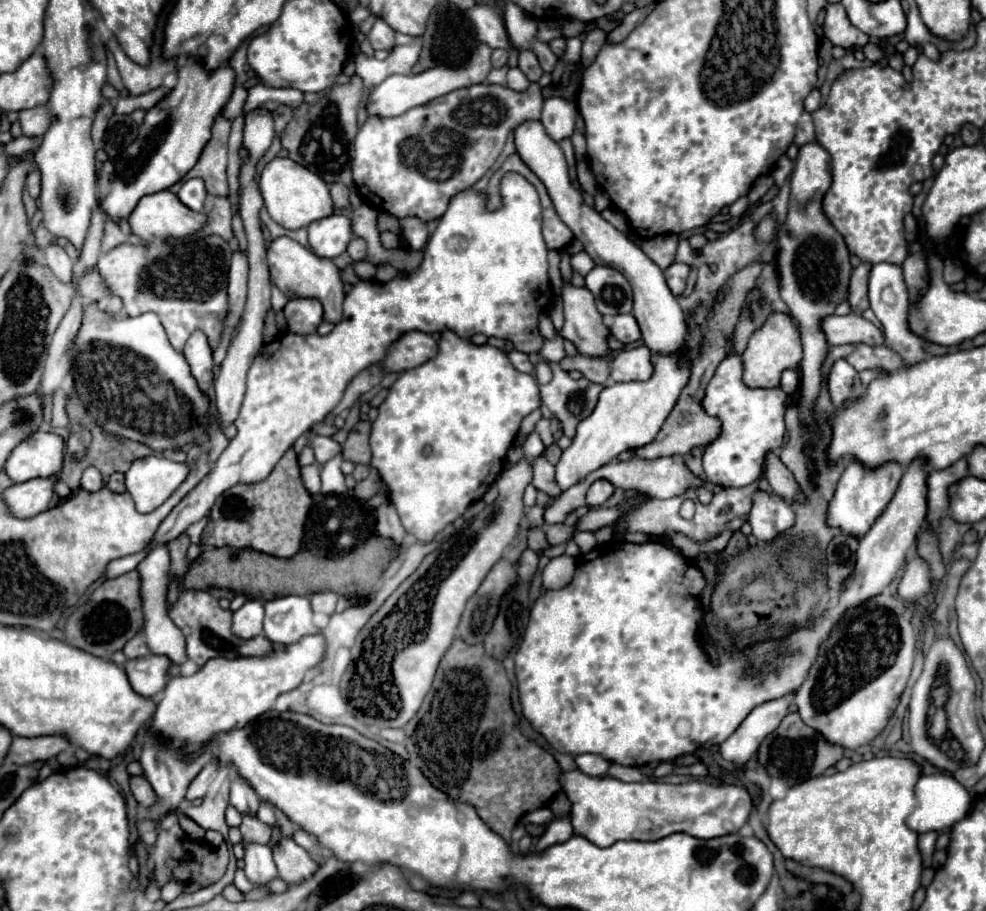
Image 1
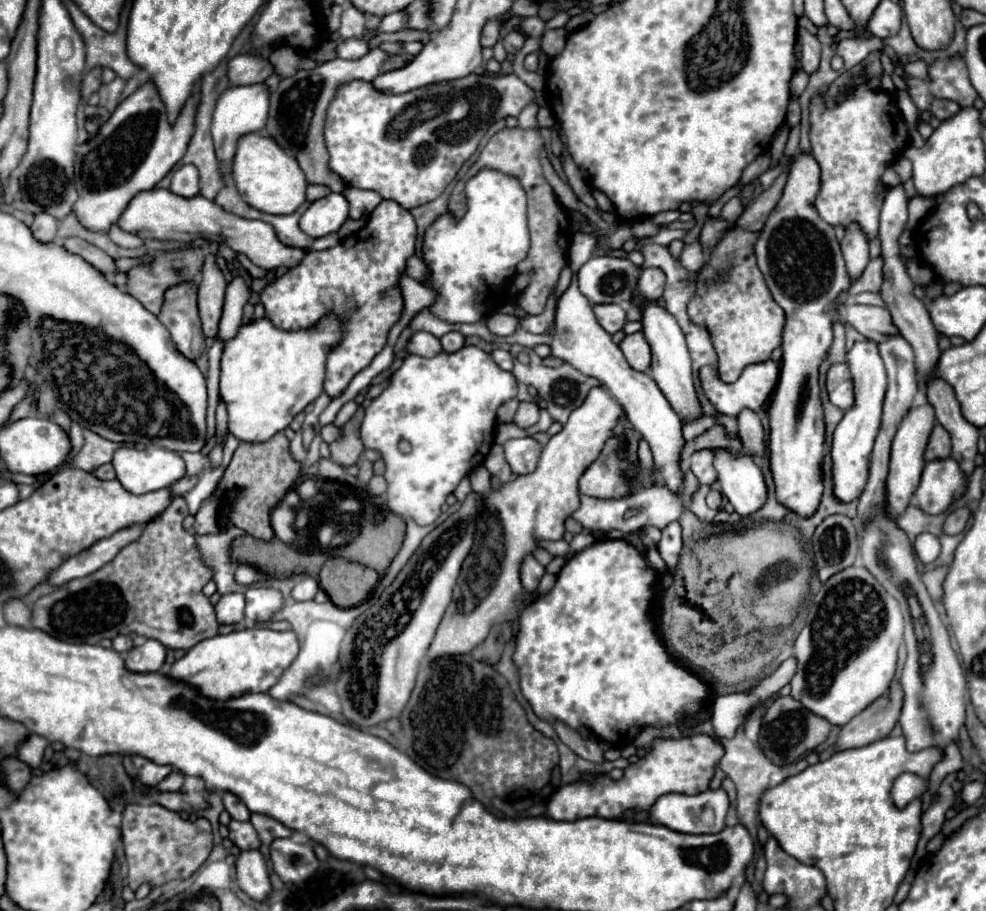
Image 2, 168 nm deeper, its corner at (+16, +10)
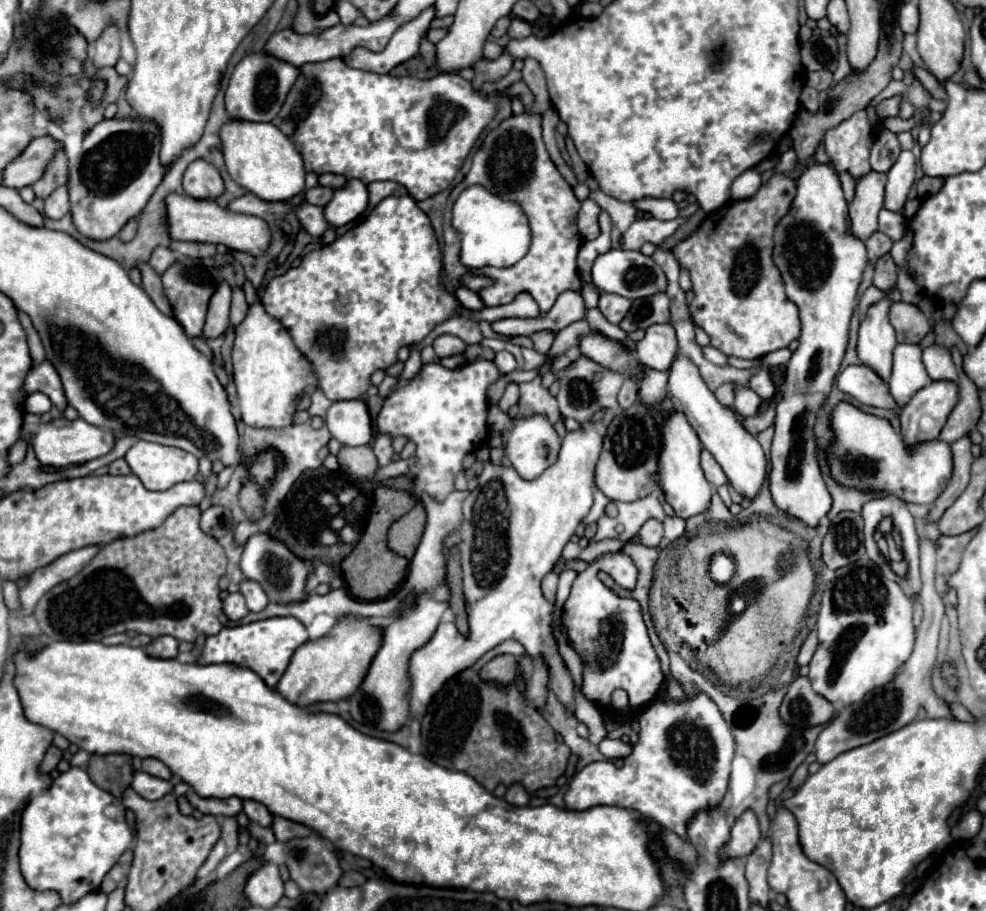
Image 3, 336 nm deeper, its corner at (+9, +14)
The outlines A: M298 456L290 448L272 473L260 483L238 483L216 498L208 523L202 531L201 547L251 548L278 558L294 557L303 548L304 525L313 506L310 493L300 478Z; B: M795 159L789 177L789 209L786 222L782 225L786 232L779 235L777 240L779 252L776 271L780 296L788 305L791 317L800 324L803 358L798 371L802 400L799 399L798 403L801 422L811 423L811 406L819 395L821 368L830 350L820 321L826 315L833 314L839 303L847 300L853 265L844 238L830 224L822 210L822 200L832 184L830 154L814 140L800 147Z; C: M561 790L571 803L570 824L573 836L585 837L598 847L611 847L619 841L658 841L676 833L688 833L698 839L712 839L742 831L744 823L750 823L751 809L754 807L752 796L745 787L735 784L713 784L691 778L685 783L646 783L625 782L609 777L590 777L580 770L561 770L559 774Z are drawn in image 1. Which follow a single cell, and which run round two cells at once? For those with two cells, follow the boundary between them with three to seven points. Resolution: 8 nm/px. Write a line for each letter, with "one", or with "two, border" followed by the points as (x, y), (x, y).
A: one
B: one
C: one

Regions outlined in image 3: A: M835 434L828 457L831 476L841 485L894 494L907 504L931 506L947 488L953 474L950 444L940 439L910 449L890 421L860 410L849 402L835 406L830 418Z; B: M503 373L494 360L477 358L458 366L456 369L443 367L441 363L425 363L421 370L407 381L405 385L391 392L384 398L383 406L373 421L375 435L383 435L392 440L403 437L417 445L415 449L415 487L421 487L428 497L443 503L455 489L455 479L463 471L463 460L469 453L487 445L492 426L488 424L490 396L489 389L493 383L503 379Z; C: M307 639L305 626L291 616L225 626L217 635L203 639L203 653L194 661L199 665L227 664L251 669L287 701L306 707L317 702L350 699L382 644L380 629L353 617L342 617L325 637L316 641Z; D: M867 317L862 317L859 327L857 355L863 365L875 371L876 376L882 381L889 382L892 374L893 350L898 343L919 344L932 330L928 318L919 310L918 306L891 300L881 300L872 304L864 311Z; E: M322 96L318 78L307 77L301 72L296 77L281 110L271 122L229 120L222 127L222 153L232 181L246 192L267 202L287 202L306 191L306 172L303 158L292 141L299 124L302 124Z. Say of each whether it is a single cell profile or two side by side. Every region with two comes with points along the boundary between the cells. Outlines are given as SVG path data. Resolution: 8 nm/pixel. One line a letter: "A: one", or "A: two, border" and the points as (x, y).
A: one
B: one
C: two, border (307, 642), (304, 642), (292, 654), (286, 669), (277, 681), (276, 687)
D: two, border (892, 302), (887, 307), (887, 319), (898, 342)
E: two, border (269, 122), (280, 130), (291, 138)

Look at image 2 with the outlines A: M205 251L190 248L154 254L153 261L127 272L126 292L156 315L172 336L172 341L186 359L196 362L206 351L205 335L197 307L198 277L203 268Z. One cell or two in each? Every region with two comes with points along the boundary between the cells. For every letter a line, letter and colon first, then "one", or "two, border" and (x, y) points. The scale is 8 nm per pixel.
A: two, border (197, 279), (187, 280), (170, 286), (163, 293), (163, 299), (157, 316)

